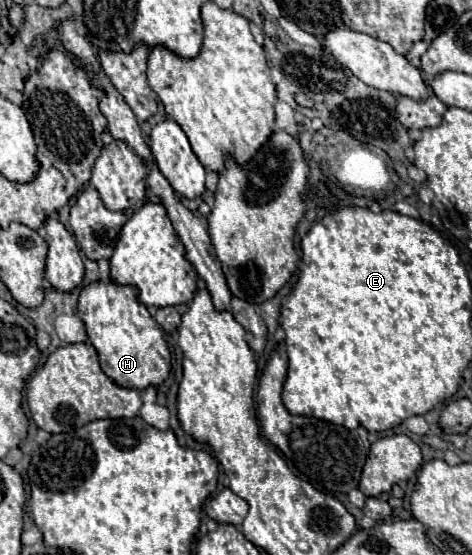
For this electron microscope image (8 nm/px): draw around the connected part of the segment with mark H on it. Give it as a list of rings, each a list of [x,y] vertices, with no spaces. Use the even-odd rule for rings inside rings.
[[[95,282],[89,284],[87,288],[81,290],[79,294],[79,308],[77,308],[77,316],[85,322],[87,326],[87,336],[89,342],[95,346],[99,360],[101,360],[101,368],[103,372],[121,388],[133,388],[143,392],[149,386],[159,386],[167,380],[169,372],[171,372],[171,352],[169,346],[163,338],[163,330],[161,326],[151,318],[149,310],[137,302],[135,298],[135,288],[133,286],[119,286],[119,284],[103,284],[103,282]]]

